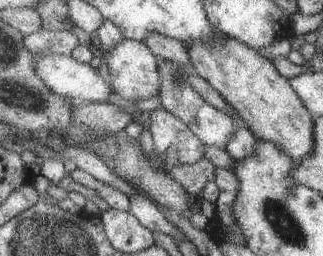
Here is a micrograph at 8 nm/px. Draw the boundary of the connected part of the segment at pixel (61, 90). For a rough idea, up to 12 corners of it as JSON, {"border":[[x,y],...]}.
{"border":[[35,54],[51,92],[105,103],[112,83],[73,55]]}

